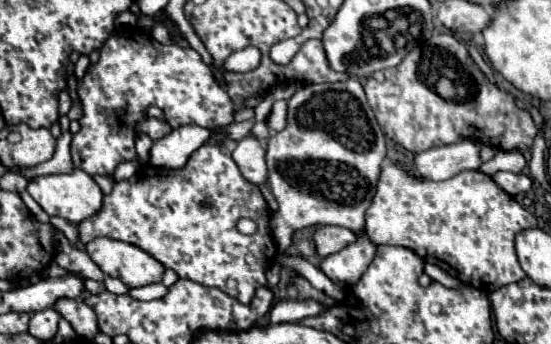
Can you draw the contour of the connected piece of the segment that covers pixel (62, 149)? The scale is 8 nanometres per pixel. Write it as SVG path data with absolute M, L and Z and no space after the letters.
M65 131L57 141L57 151L55 151L53 159L45 161L41 165L35 165L35 167L23 167L21 175L25 179L33 179L33 177L39 177L39 175L55 173L55 171L71 171L71 155L69 155L71 139L73 139L73 133Z

